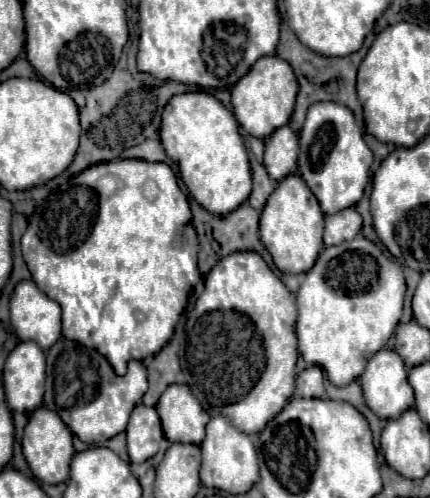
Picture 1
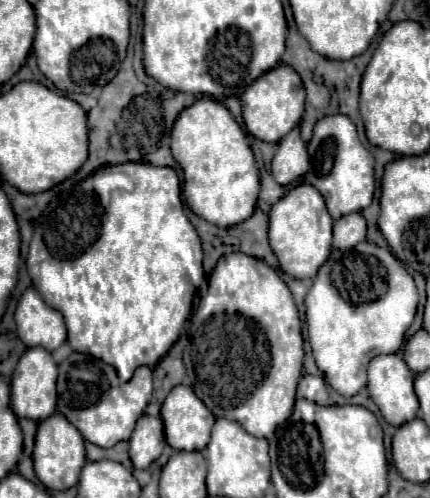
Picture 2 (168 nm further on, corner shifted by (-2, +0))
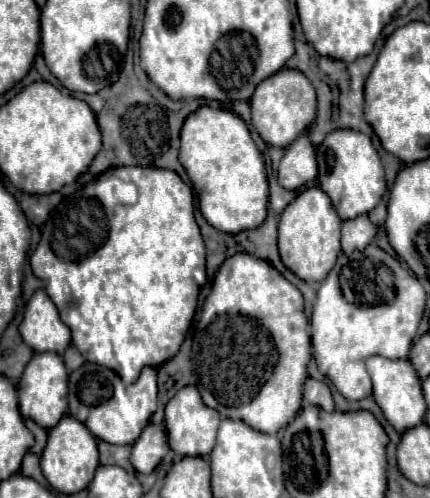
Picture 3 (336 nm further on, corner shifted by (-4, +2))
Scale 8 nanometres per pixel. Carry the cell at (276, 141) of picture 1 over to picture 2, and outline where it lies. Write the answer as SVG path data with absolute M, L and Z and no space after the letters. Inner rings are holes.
M296 126L278 142L278 150L272 160L272 174L278 184L288 186L302 178L308 172L308 168L308 150L304 140L300 138L300 128Z

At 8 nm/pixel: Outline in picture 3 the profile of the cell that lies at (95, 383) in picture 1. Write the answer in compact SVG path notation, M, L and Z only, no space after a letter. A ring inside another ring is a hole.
M84 362L68 376L68 414L80 420L98 440L108 444L134 444L156 410L156 370L144 368L134 384L124 384L106 366Z

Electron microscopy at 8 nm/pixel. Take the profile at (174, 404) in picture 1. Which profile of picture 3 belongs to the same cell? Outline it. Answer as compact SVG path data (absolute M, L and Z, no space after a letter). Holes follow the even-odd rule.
M184 386L166 404L164 424L168 430L168 444L176 454L208 458L208 454L212 452L212 448L216 444L216 430L220 424L220 414L202 404L196 386Z

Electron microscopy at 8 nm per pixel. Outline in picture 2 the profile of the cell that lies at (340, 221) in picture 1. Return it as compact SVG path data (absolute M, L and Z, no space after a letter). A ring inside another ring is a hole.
M346 214L334 222L334 248L350 250L366 240L366 220L362 214Z

